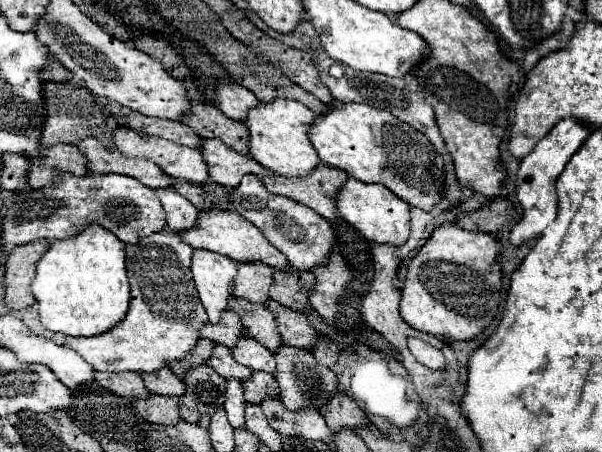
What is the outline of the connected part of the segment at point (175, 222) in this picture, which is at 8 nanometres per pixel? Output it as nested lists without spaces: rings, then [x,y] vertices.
[[[158,188],[154,192],[156,192],[158,200],[162,202],[166,222],[168,222],[168,228],[172,232],[182,232],[182,230],[194,226],[198,210],[184,196],[176,194],[172,188],[164,188],[164,190]]]

